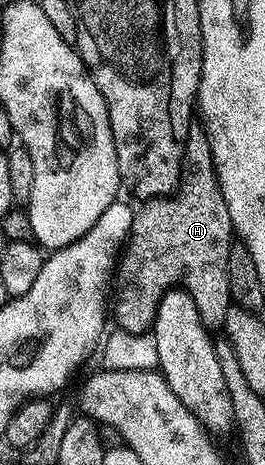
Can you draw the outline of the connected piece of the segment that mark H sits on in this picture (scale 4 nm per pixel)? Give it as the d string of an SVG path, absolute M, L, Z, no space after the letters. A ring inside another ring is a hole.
M200 119L189 121L185 153L181 159L181 182L172 196L160 200L144 201L134 211L133 221L125 247L115 269L115 291L111 296L111 316L117 319L116 327L131 334L148 333L157 316L157 304L161 295L180 286L195 302L201 321L210 330L220 329L231 307L231 286L227 278L227 254L235 243L235 233L223 190L215 170L211 154L211 142L205 133L205 125Z

